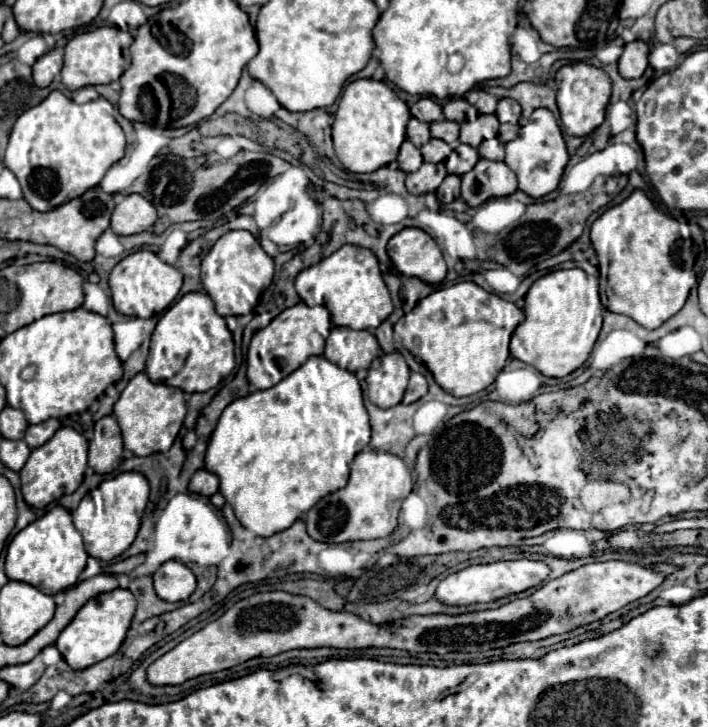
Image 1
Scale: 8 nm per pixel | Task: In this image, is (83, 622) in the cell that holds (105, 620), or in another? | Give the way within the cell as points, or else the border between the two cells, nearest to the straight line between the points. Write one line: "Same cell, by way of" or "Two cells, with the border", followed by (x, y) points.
Same cell, by way of (96, 627)

